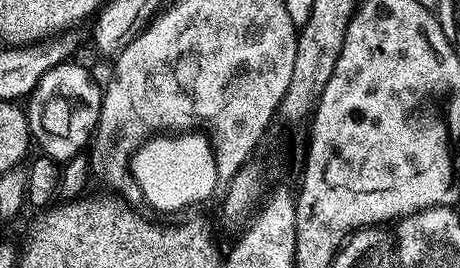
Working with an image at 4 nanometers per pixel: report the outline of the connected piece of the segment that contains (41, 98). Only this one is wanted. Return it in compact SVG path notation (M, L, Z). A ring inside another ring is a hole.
M75 60L60 62L42 75L26 99L28 131L35 145L40 145L39 153L57 164L71 161L95 135L104 96L101 83L96 83L92 75L91 69L79 66Z

